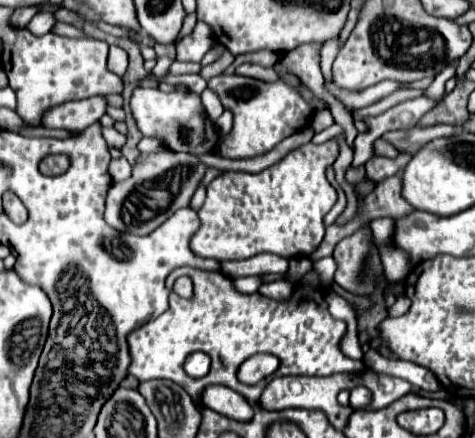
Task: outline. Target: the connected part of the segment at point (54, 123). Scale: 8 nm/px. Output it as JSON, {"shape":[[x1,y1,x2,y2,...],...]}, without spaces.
{"shape":[[88,97,80,101,66,101,52,107,42,115,42,127,46,129,68,129,68,131,84,131,94,121,98,121,106,113,104,97]]}

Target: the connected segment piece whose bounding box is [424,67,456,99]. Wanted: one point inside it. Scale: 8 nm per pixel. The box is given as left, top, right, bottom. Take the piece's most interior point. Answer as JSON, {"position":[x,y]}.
{"position":[436,90]}

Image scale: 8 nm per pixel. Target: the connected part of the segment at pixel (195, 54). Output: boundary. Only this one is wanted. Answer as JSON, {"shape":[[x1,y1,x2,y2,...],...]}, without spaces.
{"shape":[[198,21,194,31,176,43,176,61,200,63,212,43,214,43,214,37,212,37,210,27]]}

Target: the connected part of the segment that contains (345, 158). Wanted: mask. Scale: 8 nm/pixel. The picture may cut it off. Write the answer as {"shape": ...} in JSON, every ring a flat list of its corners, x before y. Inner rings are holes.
{"shape":[[344,133,336,135,334,141,336,141,338,147,340,147,340,155,338,155,338,159,334,161,336,181,338,181,338,185,340,185,342,189,346,189,346,187,350,187,350,185,348,185,348,181,344,179,344,171,346,171,346,169,350,167,350,163,352,163,352,149,348,147,348,143,346,143,346,135,344,135]]}

